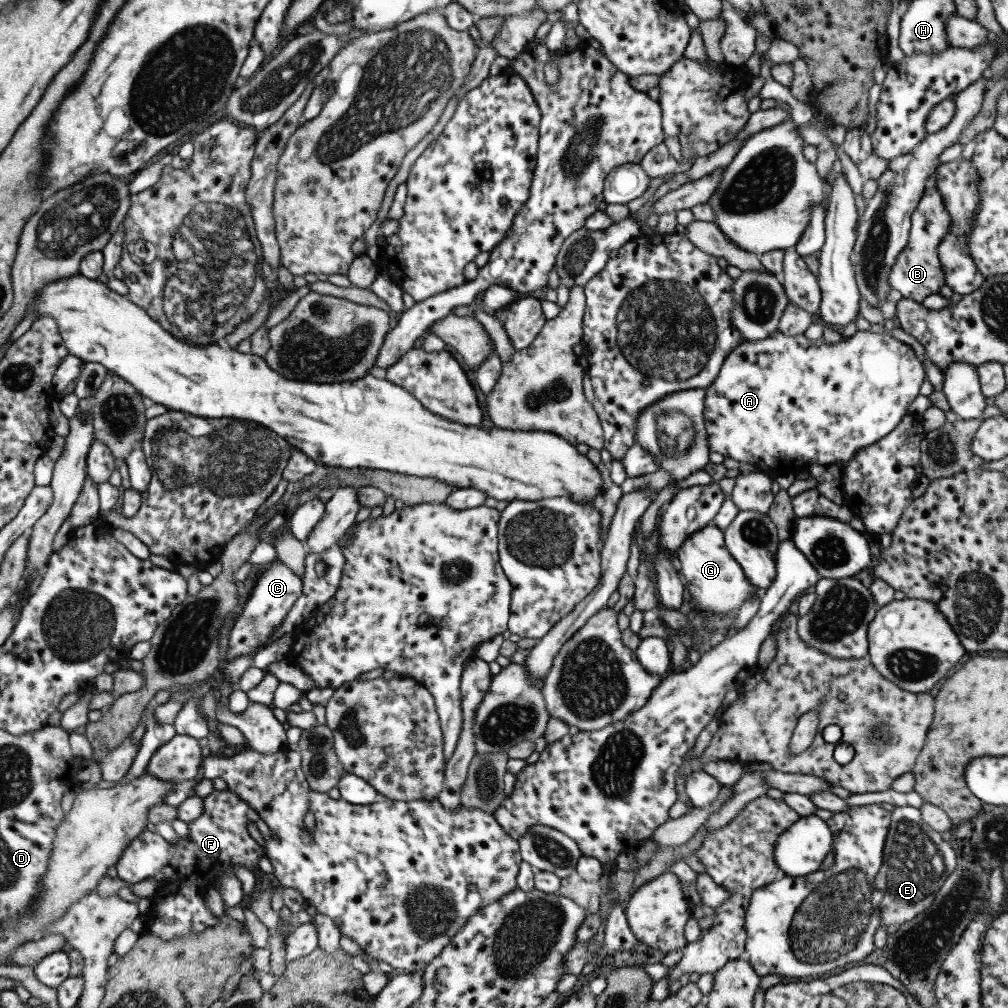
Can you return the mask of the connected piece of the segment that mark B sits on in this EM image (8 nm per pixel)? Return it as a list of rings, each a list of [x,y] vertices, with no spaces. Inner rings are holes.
[[[929,185],[911,216],[911,229],[908,243],[900,255],[896,257],[896,263],[892,265],[888,275],[888,284],[902,294],[903,298],[912,299],[922,303],[929,294],[939,294],[940,288],[945,285],[945,274],[938,256],[938,245],[950,231],[952,220],[950,212],[946,210],[944,198],[938,192],[938,188]]]

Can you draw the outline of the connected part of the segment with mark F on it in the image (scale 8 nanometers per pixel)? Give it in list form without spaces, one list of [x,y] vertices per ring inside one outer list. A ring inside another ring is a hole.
[[[228,788],[225,791],[212,791],[209,796],[203,799],[203,804],[202,814],[198,816],[198,819],[187,823],[190,834],[186,839],[178,837],[177,846],[166,843],[160,835],[149,832],[146,829],[125,849],[120,860],[115,865],[118,870],[116,872],[118,878],[128,885],[134,885],[148,878],[153,878],[158,882],[158,890],[151,896],[152,900],[157,904],[152,905],[152,909],[144,914],[147,918],[144,933],[148,932],[162,941],[172,941],[202,933],[207,928],[214,926],[214,924],[218,924],[219,918],[206,905],[204,894],[215,883],[219,883],[222,878],[226,876],[232,877],[235,865],[240,866],[240,868],[247,868],[251,872],[259,869],[259,859],[264,856],[265,849],[264,846],[257,844],[254,838],[250,836],[246,827],[248,822],[256,824],[265,840],[271,838],[271,831],[265,820],[262,820],[258,812],[250,807],[250,804],[241,800],[240,796],[237,796],[236,793],[228,790]]]

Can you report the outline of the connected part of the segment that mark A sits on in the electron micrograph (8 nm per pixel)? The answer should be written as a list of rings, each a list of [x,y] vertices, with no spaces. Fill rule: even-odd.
[[[857,331],[850,338],[840,339],[834,344],[827,344],[824,338],[818,340],[808,339],[805,334],[798,336],[785,336],[782,332],[774,332],[766,339],[757,342],[743,342],[729,356],[721,367],[717,378],[711,386],[705,390],[704,416],[706,418],[706,432],[708,434],[708,444],[710,453],[717,452],[725,458],[732,458],[743,466],[752,468],[758,473],[764,473],[773,479],[786,474],[808,472],[810,466],[824,466],[835,463],[848,464],[862,448],[878,442],[878,440],[888,436],[900,424],[900,421],[908,412],[908,408],[915,398],[920,395],[920,388],[927,380],[923,364],[918,360],[914,350],[910,346],[903,344],[899,339],[890,334],[875,334],[875,332]]]

